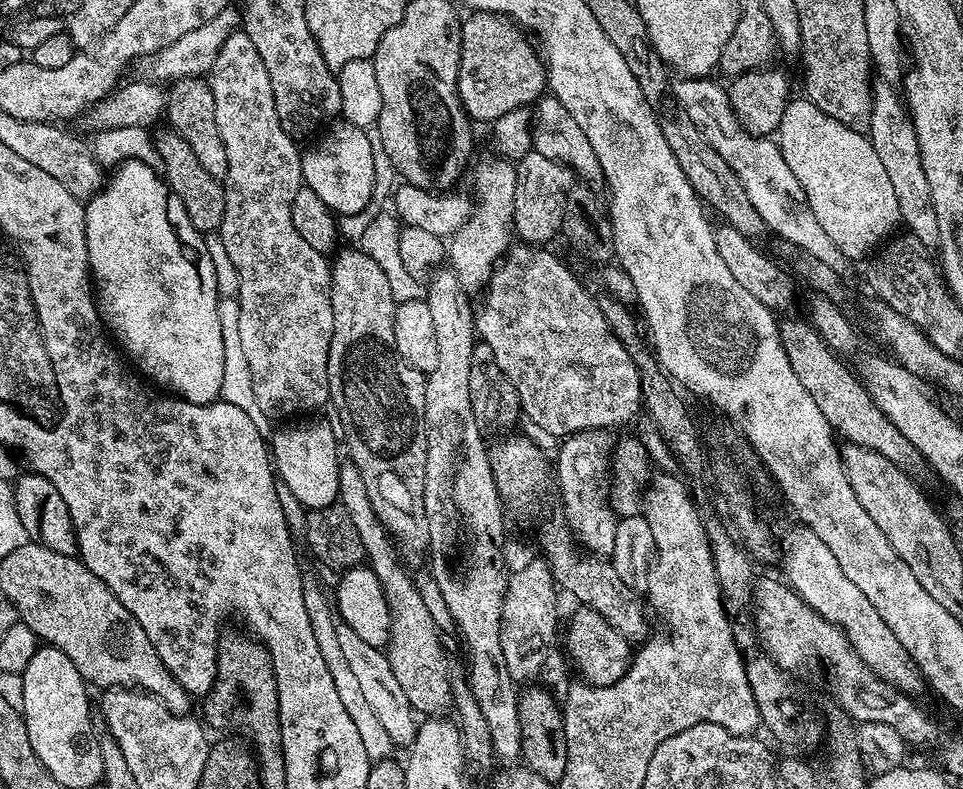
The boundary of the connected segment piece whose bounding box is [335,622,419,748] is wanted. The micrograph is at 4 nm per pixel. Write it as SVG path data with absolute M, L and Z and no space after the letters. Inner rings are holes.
M343 622L337 623L335 629L342 654L345 655L353 675L357 677L366 702L373 707L378 722L381 722L382 726L385 727L386 734L390 735L393 745L403 746L403 748L409 747L418 732L418 716L410 706L406 694L403 693L402 686L399 685L398 678L394 675L394 670L390 667L387 653L381 648L363 642L362 638L359 638L358 634Z

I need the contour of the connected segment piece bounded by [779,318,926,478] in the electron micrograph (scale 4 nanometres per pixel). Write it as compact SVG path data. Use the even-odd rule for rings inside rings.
M804 318L801 320L779 321L780 341L782 350L786 350L786 358L790 358L790 366L794 366L794 374L798 377L798 382L814 398L818 410L826 414L826 422L830 422L832 431L837 437L843 438L847 443L858 444L863 448L874 450L882 454L884 458L890 458L898 470L902 470L907 476L920 478L926 463L923 454L882 414L882 410L874 402L874 398L869 394L868 387L855 371L852 372L843 364L841 357L814 330L814 326Z

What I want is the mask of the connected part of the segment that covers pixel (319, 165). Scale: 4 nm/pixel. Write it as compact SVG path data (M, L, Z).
M345 120L331 121L327 128L308 148L303 149L301 179L305 187L310 188L335 215L352 215L363 210L372 197L374 160L369 133Z

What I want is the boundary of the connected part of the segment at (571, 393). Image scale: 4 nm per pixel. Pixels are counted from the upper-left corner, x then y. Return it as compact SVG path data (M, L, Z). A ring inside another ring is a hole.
M523 242L515 243L509 247L507 255L492 272L488 282L485 293L487 295L486 303L483 304L481 312L479 309L476 316L477 335L483 343L488 344L494 351L494 358L497 359L498 366L501 367L503 374L510 379L510 382L518 391L523 415L546 430L553 438L563 438L578 431L612 430L612 427L622 426L634 419L637 412L639 414L642 408L641 378L640 372L637 370L635 357L631 356L628 348L618 341L617 335L614 334L609 323L606 322L605 315L602 314L599 301L594 296L592 298L573 272L548 250L550 249L527 245Z

